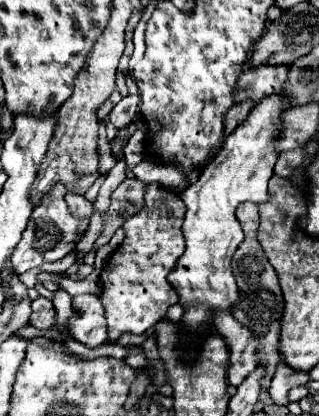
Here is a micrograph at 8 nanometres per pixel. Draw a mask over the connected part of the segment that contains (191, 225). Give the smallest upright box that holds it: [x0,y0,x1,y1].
[168,93,288,339]

